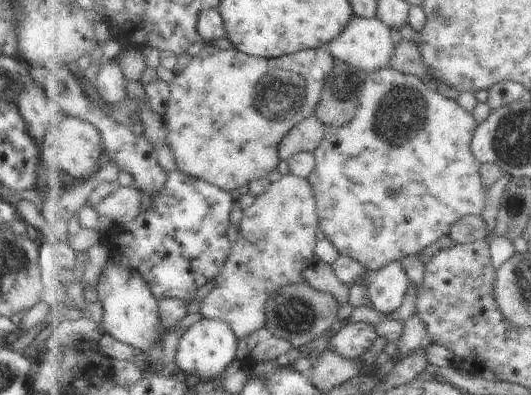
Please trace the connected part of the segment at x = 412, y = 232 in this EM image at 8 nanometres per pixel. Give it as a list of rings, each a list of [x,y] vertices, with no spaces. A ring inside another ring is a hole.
[[[393,67],[382,68],[370,74],[365,84],[364,97],[361,98],[361,108],[357,118],[343,128],[330,127],[328,137],[321,144],[321,148],[314,152],[318,165],[308,179],[316,190],[320,230],[325,234],[325,238],[331,240],[343,256],[355,258],[368,272],[378,272],[392,262],[405,260],[409,256],[419,256],[442,238],[451,236],[453,228],[463,218],[471,215],[483,216],[488,205],[487,191],[489,188],[481,174],[484,164],[474,154],[472,146],[479,128],[480,122],[474,113],[465,110],[457,100],[449,100],[441,91],[433,90],[424,79],[416,74],[404,73]]]

